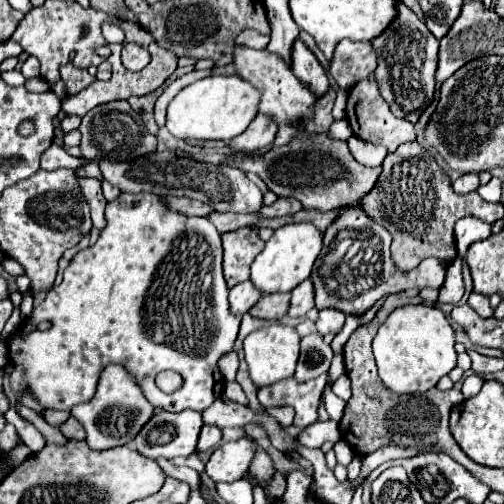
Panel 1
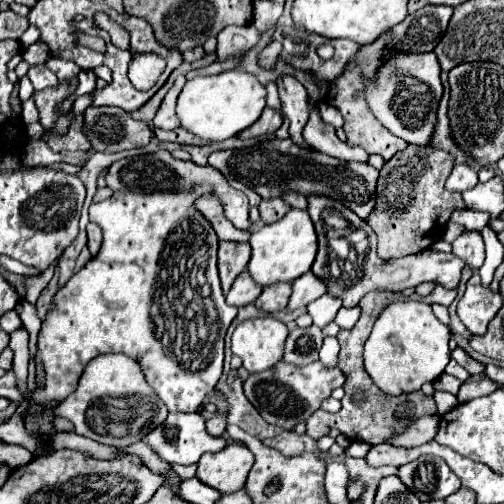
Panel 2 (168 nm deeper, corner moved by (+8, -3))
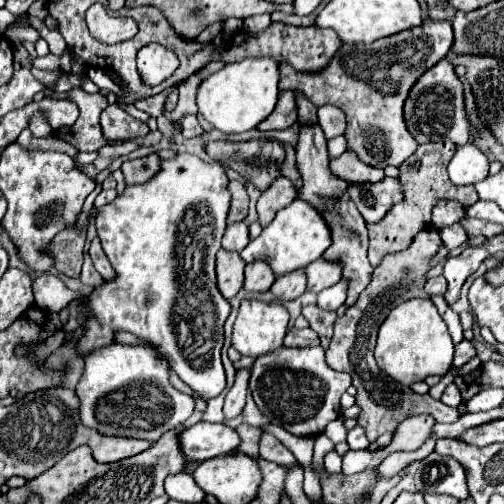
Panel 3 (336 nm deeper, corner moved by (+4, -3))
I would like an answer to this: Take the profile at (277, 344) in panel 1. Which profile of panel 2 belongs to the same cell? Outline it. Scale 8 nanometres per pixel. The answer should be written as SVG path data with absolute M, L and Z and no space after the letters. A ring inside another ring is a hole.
M272 316L242 320L242 322L236 326L234 334L232 334L232 352L242 358L242 366L244 366L250 374L254 374L254 372L264 372L264 370L272 368L272 364L276 364L276 362L282 360L286 336L288 336L286 324L282 324L280 320L276 320L276 318L272 318Z

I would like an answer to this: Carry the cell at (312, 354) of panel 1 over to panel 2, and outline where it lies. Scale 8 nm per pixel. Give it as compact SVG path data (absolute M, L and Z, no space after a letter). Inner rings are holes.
M318 326L294 328L286 338L284 358L288 364L310 364L318 360L318 350L322 346L322 330Z

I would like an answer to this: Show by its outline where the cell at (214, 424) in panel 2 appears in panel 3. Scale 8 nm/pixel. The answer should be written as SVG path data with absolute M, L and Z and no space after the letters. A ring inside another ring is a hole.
M240 370L236 374L236 382L230 388L230 392L226 394L226 402L224 402L224 418L226 420L232 420L232 418L242 414L242 408L246 404L248 378L250 378L250 370Z

